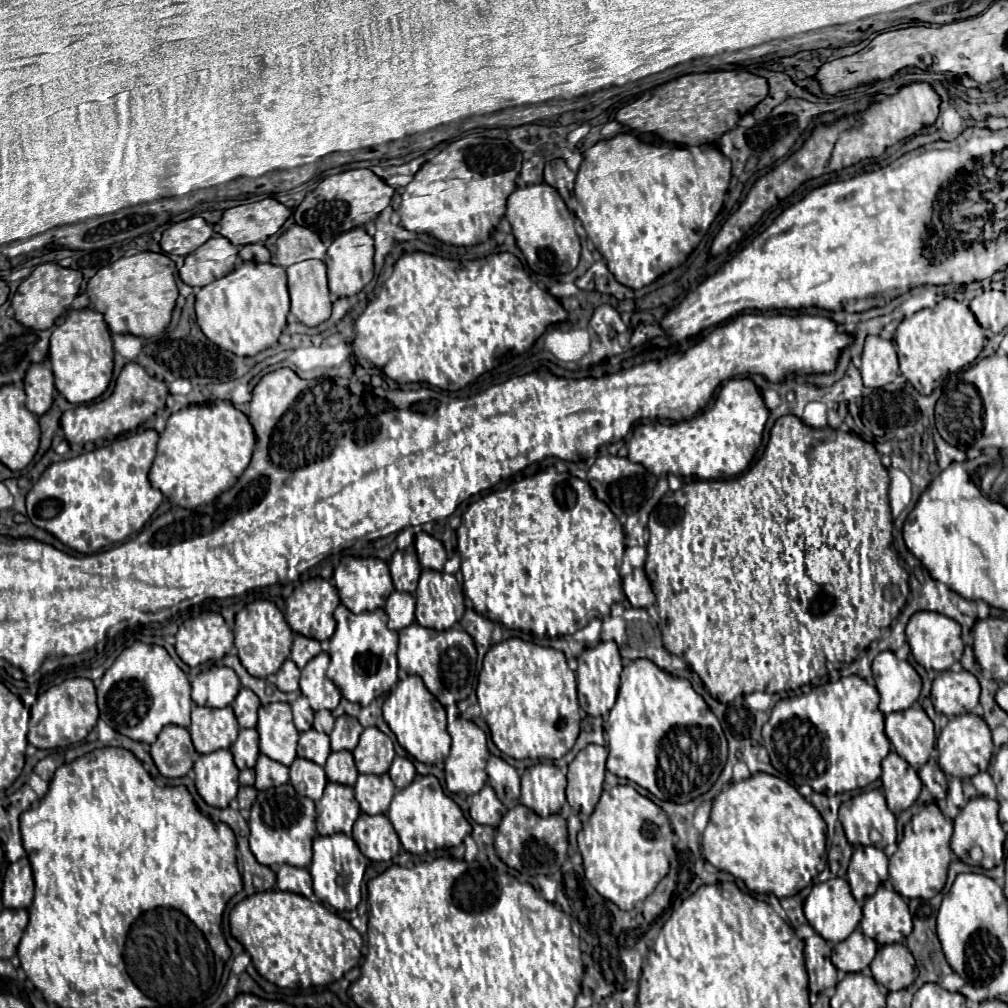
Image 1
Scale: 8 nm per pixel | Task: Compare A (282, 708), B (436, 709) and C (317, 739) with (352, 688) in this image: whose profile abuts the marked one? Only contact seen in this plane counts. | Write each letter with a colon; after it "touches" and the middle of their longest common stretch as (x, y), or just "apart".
A: apart
B: touches (393, 686)
C: apart

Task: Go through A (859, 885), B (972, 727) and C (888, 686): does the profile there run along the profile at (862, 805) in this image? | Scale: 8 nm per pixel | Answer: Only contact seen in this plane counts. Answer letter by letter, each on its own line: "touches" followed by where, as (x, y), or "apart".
A: touches (862, 844)
B: apart
C: apart

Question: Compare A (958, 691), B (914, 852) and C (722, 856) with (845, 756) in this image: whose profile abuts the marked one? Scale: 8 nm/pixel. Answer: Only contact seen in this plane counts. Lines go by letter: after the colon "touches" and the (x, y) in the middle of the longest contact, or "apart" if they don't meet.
A: apart
B: apart
C: touches (788, 782)

